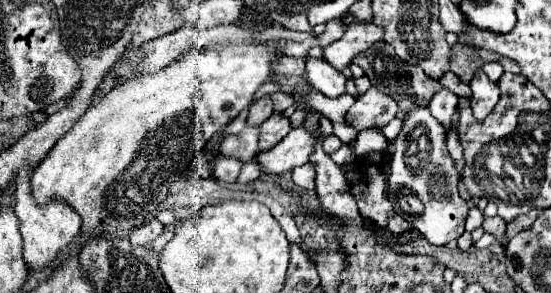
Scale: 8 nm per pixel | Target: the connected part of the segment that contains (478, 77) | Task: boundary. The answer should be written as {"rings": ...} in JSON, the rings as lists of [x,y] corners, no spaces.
{"rings":[[[477,71],[477,73],[473,75],[473,79],[471,79],[469,85],[471,85],[471,91],[473,91],[473,95],[471,95],[473,115],[475,115],[479,121],[483,121],[483,119],[493,111],[493,107],[495,107],[497,101],[499,101],[499,95],[501,95],[499,85],[493,83],[483,71]]]}

